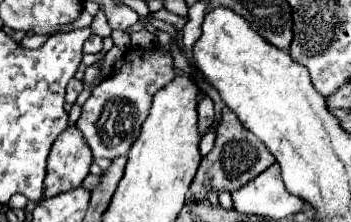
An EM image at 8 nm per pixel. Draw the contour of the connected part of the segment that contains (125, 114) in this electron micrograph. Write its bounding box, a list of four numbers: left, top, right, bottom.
[77,46,175,160]

